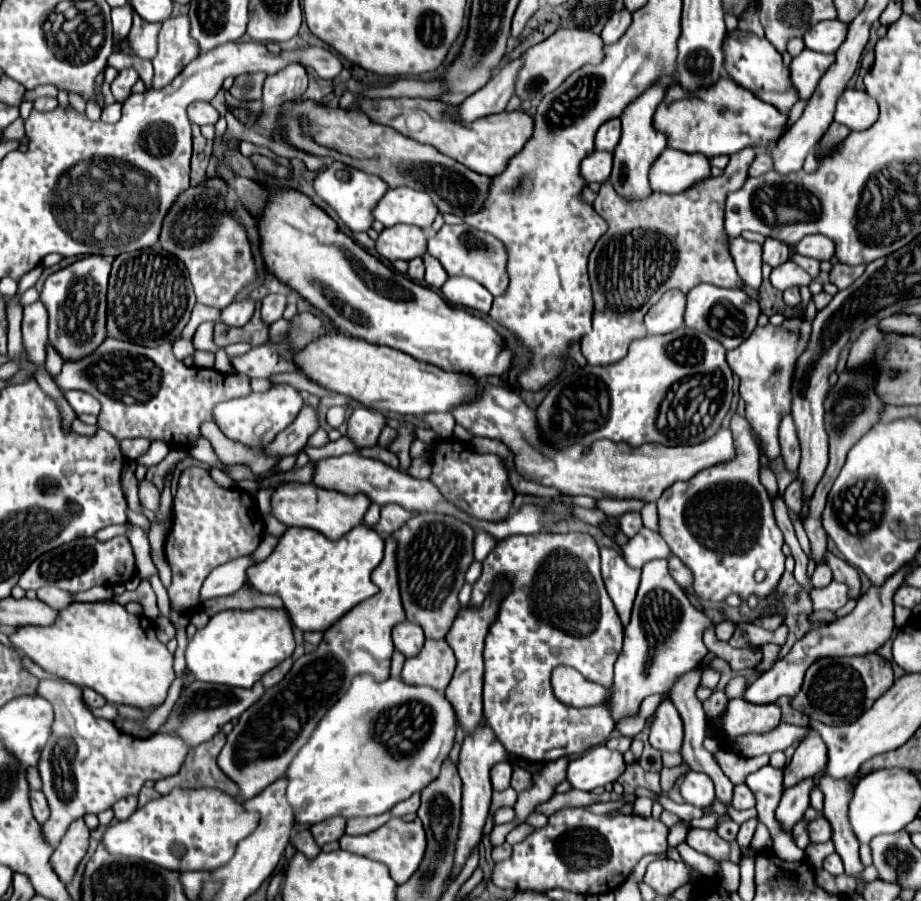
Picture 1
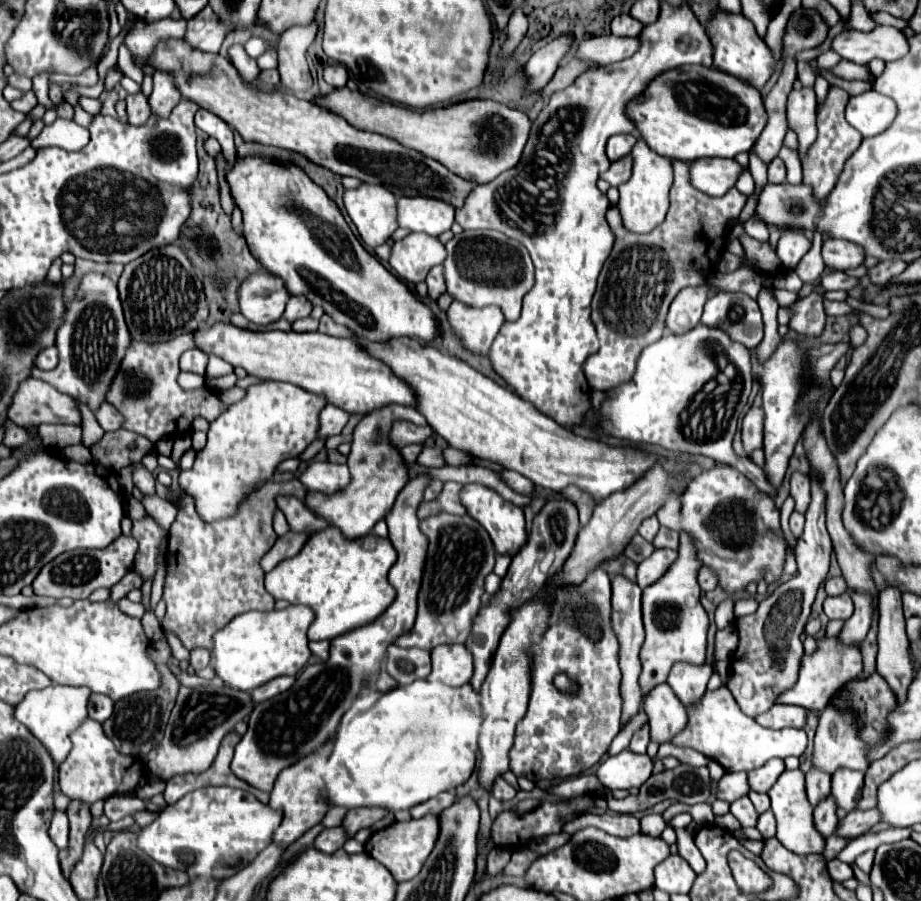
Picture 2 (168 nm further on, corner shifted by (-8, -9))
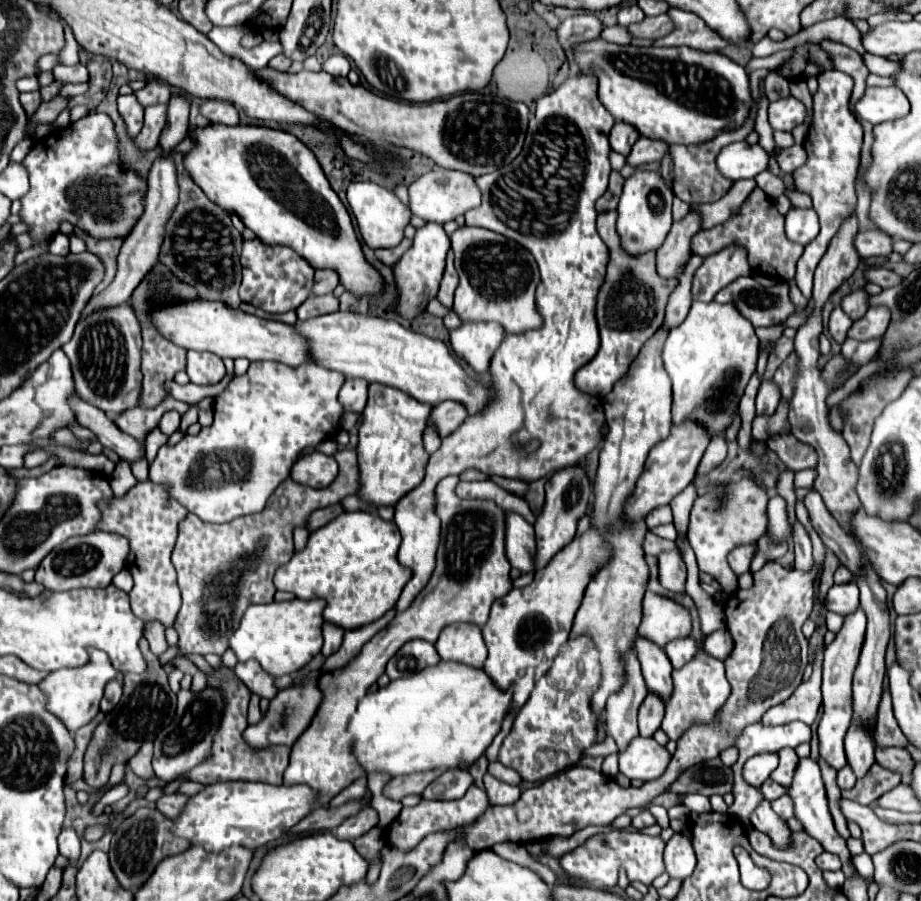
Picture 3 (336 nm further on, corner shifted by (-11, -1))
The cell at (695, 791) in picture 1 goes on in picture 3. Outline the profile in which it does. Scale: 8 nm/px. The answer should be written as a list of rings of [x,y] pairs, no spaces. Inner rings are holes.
[[[758,754],[756,758],[750,758],[744,764],[744,780],[754,786],[760,788],[762,782],[772,774],[772,770],[778,766],[778,756],[776,754]]]

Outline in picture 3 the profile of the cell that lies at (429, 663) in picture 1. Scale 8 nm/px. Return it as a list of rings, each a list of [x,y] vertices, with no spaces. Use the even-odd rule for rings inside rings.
[[[462,622],[452,624],[442,630],[434,646],[442,660],[460,662],[474,668],[482,668],[486,660],[486,646],[478,626],[468,626]]]

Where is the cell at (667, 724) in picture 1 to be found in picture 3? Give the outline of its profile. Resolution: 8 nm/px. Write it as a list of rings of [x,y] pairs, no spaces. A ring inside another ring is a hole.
[[[636,638],[636,650],[642,662],[642,674],[650,694],[656,694],[664,704],[672,696],[672,666],[668,656],[652,642],[644,642],[644,638]]]

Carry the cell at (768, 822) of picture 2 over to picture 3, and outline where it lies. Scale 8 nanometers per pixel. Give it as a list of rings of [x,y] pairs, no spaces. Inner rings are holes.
[[[782,796],[782,798],[774,800],[774,802],[772,802],[772,810],[774,810],[782,820],[792,818],[792,802],[788,802],[788,796]]]

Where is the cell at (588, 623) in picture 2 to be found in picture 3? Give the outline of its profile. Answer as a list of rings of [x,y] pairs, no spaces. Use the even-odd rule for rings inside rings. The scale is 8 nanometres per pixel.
[[[590,634],[566,640],[546,676],[540,678],[540,684],[534,686],[528,702],[516,714],[512,730],[502,742],[498,760],[504,766],[514,768],[528,782],[546,780],[552,774],[578,764],[584,750],[596,744],[598,728],[606,726],[604,714],[592,710],[592,694],[602,684],[600,672],[598,648]]]

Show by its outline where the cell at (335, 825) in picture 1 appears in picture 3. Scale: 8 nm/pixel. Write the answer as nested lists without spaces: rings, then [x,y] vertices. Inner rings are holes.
[[[412,774],[412,778],[394,778],[390,780],[382,794],[390,800],[402,800],[404,796],[410,796],[410,794],[422,794],[422,790],[440,774]]]

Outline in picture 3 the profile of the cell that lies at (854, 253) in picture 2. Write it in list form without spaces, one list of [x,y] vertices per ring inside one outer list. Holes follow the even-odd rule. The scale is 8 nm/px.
[[[860,230],[854,238],[854,248],[860,258],[886,256],[892,252],[892,238],[888,238],[888,234],[880,234],[878,230]]]

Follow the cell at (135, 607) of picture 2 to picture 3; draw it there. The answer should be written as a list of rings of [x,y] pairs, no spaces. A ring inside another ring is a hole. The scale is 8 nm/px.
[[[144,482],[136,484],[124,498],[112,498],[110,510],[104,510],[104,522],[100,530],[122,534],[130,540],[130,554],[126,567],[134,581],[130,592],[132,612],[146,620],[160,620],[164,626],[172,626],[180,608],[180,590],[176,584],[176,570],[170,562],[178,538],[178,522],[188,516],[188,510],[168,494],[166,484]]]

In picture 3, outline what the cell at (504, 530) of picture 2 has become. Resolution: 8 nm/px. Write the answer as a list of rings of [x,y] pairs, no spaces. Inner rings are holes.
[[[506,512],[506,558],[512,568],[532,572],[532,558],[536,552],[534,528],[520,514]]]

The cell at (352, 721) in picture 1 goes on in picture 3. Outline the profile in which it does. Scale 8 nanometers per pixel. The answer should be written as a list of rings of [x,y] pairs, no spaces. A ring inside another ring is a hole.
[[[440,662],[438,666],[424,668],[412,676],[392,680],[388,686],[368,692],[356,714],[350,720],[348,734],[352,738],[352,752],[358,760],[358,766],[368,774],[382,772],[390,778],[430,772],[430,770],[460,770],[466,764],[474,764],[482,752],[490,746],[494,736],[500,732],[502,720],[508,710],[508,694],[500,694],[484,670],[460,666],[454,662]]]

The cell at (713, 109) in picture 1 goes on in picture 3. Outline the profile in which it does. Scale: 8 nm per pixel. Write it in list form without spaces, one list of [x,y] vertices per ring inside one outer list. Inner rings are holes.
[[[592,40],[584,46],[576,46],[574,60],[580,70],[596,74],[600,80],[600,100],[616,120],[632,124],[640,136],[656,138],[670,144],[704,144],[714,140],[724,130],[736,130],[746,124],[752,112],[752,88],[746,68],[738,66],[730,58],[718,52],[700,52],[692,48],[644,48],[644,46],[618,46],[604,40]]]

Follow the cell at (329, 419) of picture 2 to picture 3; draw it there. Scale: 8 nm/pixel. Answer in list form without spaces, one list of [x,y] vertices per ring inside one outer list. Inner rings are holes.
[[[346,380],[340,394],[338,394],[338,400],[344,406],[344,410],[360,414],[366,406],[366,400],[368,400],[366,392],[368,392],[368,382],[364,382],[364,380]]]

